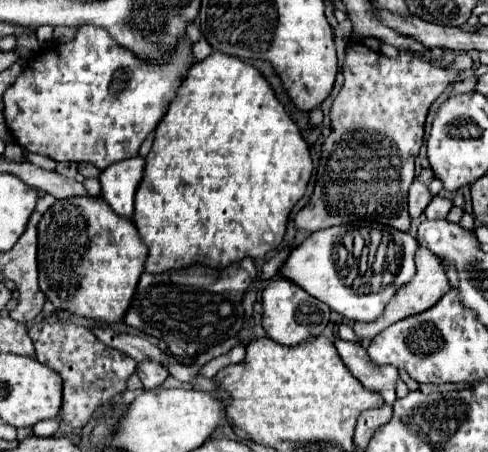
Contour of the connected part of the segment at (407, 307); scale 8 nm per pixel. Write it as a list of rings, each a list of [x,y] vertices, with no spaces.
[[[421,247],[421,249],[417,251],[415,265],[417,265],[417,277],[415,277],[409,285],[405,285],[405,289],[401,289],[401,293],[397,293],[397,297],[393,297],[393,301],[389,301],[389,305],[385,307],[385,313],[383,313],[381,319],[371,321],[371,323],[361,323],[361,321],[357,321],[357,323],[353,325],[357,337],[377,337],[377,335],[379,335],[383,329],[387,329],[389,325],[393,325],[393,323],[397,323],[397,321],[401,321],[401,319],[405,319],[405,317],[409,317],[409,315],[417,315],[417,313],[421,313],[421,311],[433,307],[433,303],[435,303],[437,299],[441,299],[441,295],[445,295],[445,293],[451,289],[451,285],[449,285],[449,281],[447,281],[447,273],[445,273],[445,269],[443,269],[443,263],[441,263],[433,253],[429,253],[429,249]]]

